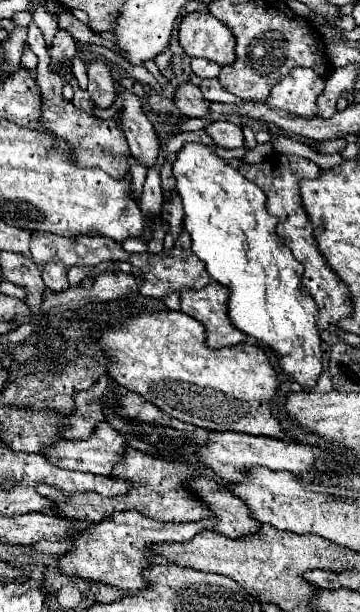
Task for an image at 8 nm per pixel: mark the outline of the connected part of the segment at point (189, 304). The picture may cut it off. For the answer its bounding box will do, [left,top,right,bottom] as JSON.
[180,281,246,349]

